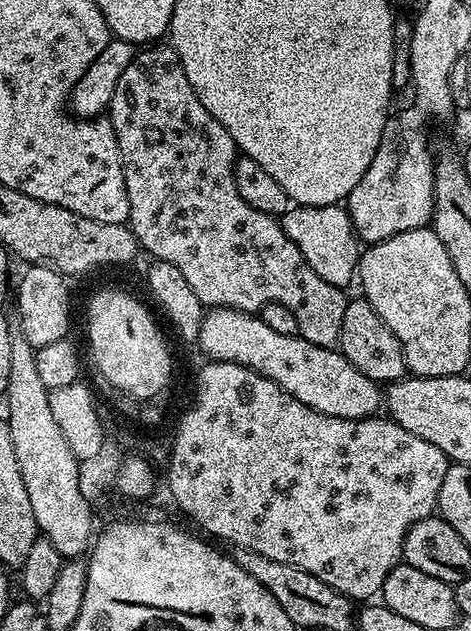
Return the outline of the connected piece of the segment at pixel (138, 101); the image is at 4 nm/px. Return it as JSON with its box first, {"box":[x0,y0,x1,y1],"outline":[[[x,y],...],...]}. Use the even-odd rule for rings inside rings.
{"box":[108,45,348,348],"outline":[[[150,45],[139,50],[142,52],[127,67],[125,64],[121,68],[120,81],[116,85],[116,93],[112,93],[112,101],[108,108],[108,118],[116,133],[116,141],[120,145],[122,154],[124,185],[130,206],[128,226],[134,232],[134,236],[138,238],[139,248],[145,254],[147,251],[148,254],[154,255],[150,257],[157,261],[168,261],[168,265],[176,265],[176,269],[180,269],[180,274],[188,280],[188,285],[192,285],[196,297],[200,297],[203,308],[231,307],[237,311],[258,313],[261,312],[264,305],[269,303],[288,305],[288,309],[292,309],[292,313],[296,316],[298,334],[302,338],[312,341],[312,345],[337,348],[340,337],[340,321],[344,321],[344,309],[348,302],[347,292],[336,285],[328,285],[328,281],[324,281],[324,277],[320,277],[320,273],[316,273],[316,269],[312,269],[312,265],[308,265],[308,261],[304,261],[304,253],[300,253],[300,249],[296,249],[296,245],[292,245],[292,237],[288,237],[288,233],[284,233],[281,222],[275,216],[260,213],[260,209],[252,209],[252,205],[248,205],[248,201],[244,201],[244,197],[240,197],[234,180],[236,148],[228,129],[224,129],[224,125],[220,125],[220,121],[216,121],[216,117],[212,117],[212,113],[208,113],[208,109],[204,109],[204,105],[200,105],[200,97],[196,97],[192,85],[188,85],[188,73],[184,73],[184,65],[180,65],[180,57],[174,52],[173,47],[158,46],[162,45]]]}

